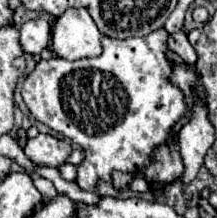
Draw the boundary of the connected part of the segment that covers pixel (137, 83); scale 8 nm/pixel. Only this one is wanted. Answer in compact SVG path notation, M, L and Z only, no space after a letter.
M160 28L144 38L102 38L104 52L98 58L80 58L80 60L64 60L64 58L50 58L40 60L36 68L26 76L22 86L22 98L32 112L32 116L46 124L48 128L56 130L58 134L70 138L74 144L84 148L86 158L78 166L78 186L88 192L98 192L102 196L118 197L118 191L112 188L112 170L130 172L148 164L152 150L168 140L168 132L172 124L184 114L184 98L182 92L168 82L168 74L172 62L166 60L166 30Z

